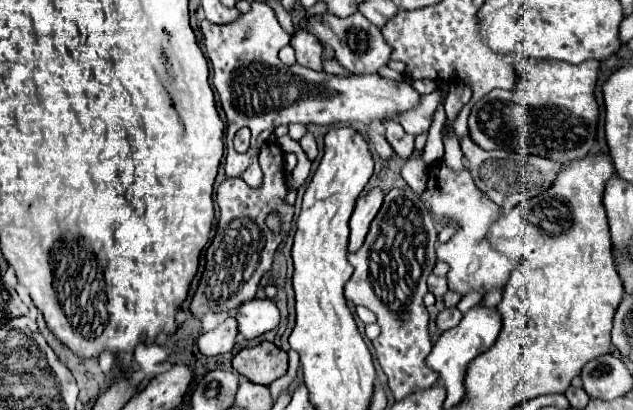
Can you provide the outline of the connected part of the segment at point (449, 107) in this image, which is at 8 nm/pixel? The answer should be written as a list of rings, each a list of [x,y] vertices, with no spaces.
[[[458,80],[454,82],[450,88],[448,88],[448,98],[444,102],[444,110],[446,110],[446,124],[442,128],[442,136],[448,136],[454,128],[452,128],[452,120],[458,116],[458,112],[464,108],[464,104],[470,100],[472,96],[472,88],[470,84],[466,84],[464,80]]]

